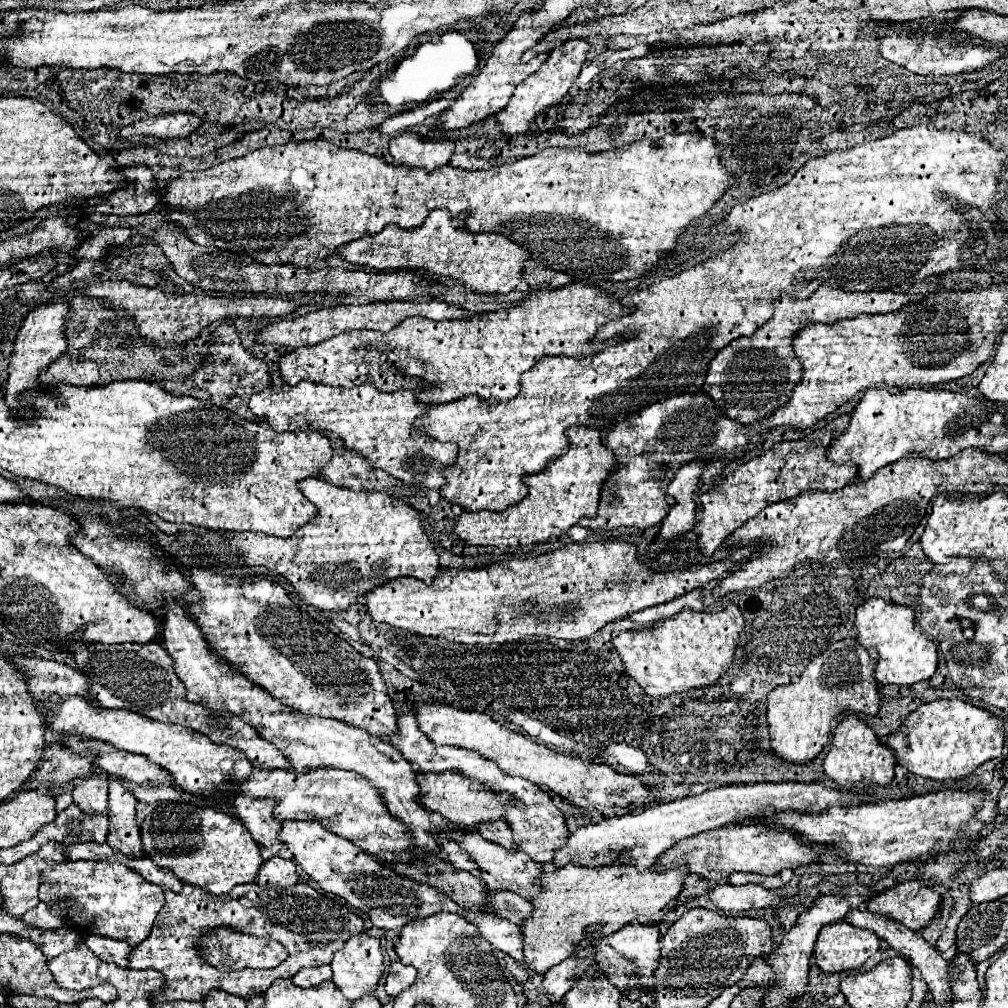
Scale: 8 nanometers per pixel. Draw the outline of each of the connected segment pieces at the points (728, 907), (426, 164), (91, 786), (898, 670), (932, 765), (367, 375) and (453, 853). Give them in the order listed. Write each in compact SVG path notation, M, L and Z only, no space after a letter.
M718 885L710 891L710 899L718 909L724 911L746 911L746 909L764 909L774 907L782 901L782 895L778 895L774 889L766 889L762 885L744 885L744 887L732 887L732 885Z
M404 133L390 141L390 155L398 165L434 171L450 161L454 155L454 143L448 139L428 141L414 133Z
M90 775L80 779L72 789L74 803L88 813L104 813L108 809L108 775Z
M872 597L862 603L856 611L858 641L876 659L876 681L894 685L914 685L918 681L930 679L938 669L938 649L934 641L924 635L916 625L914 609L908 605L888 603L880 597Z
M936 699L912 711L898 731L886 737L886 745L896 753L898 763L914 775L934 781L960 779L1002 753L1004 723L988 709L964 703L962 699Z
M570 283L560 289L542 285L510 309L458 321L410 317L388 333L348 331L312 347L298 347L282 355L278 365L288 385L312 381L332 387L354 387L372 381L380 391L428 391L430 403L456 401L466 395L508 401L518 395L522 373L534 367L540 357L586 357L598 353L600 347L590 345L598 327L630 311L594 285Z
M444 839L440 847L442 847L442 851L446 853L448 861L450 861L456 869L464 869L464 871L476 871L476 869L478 869L478 867L474 867L470 855L466 855L466 853L458 847L458 843Z

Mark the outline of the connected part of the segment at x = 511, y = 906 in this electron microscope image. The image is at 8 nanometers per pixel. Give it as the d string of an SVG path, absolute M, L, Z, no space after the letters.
M488 891L488 909L492 915L498 915L502 919L508 919L510 923L524 927L524 923L532 917L534 905L516 895L514 891Z

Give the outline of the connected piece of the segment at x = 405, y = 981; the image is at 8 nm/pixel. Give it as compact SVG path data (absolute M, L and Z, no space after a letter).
M394 961L390 965L390 973L386 977L386 993L388 995L398 995L400 991L404 991L406 987L410 987L410 983L414 983L416 979L416 969L410 965L402 965L400 961Z

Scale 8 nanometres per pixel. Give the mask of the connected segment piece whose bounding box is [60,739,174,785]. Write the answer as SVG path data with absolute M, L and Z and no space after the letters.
M60 739L64 745L76 749L76 751L86 751L86 749L96 749L98 757L96 757L96 765L100 769L104 769L110 775L116 775L124 781L130 783L152 783L152 785L166 785L166 783L174 783L172 775L148 761L142 755L134 755L128 751L118 751L116 747L110 747L108 743L98 743L96 739Z

